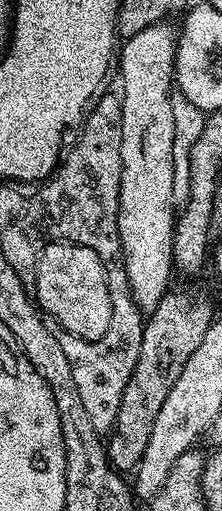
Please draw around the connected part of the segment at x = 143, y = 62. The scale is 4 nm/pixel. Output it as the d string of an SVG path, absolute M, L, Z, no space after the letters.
M171 22L155 23L142 31L129 35L123 40L118 51L118 67L120 63L120 83L124 86L124 91L120 95L122 105L122 177L120 178L120 196L118 197L118 233L120 234L120 254L124 260L124 272L128 278L128 290L130 299L133 299L144 313L150 313L162 301L162 297L170 290L168 283L174 276L174 264L172 262L172 232L176 229L176 217L178 207L174 199L174 118L171 109L171 95L174 92L174 80L176 77L176 40L178 31L175 26L171 27Z

